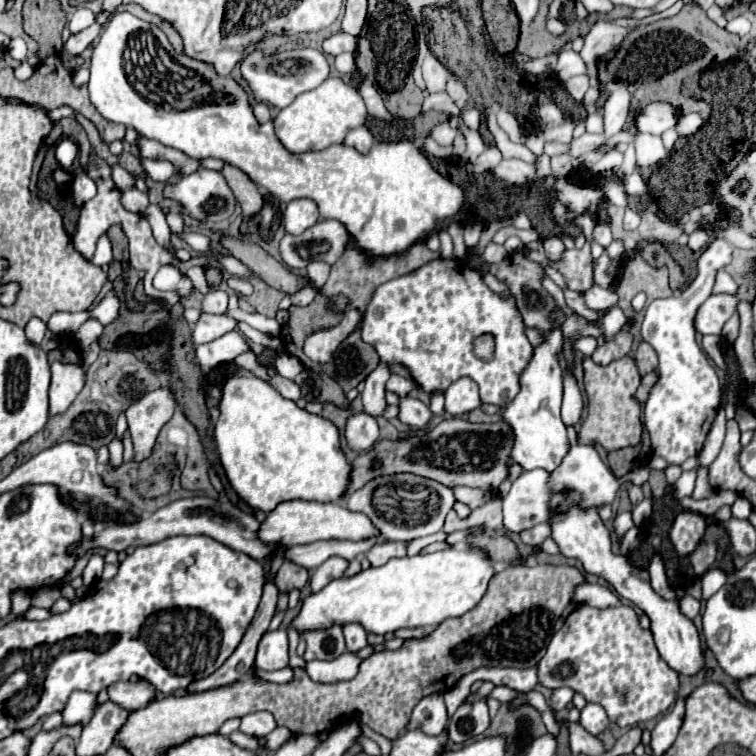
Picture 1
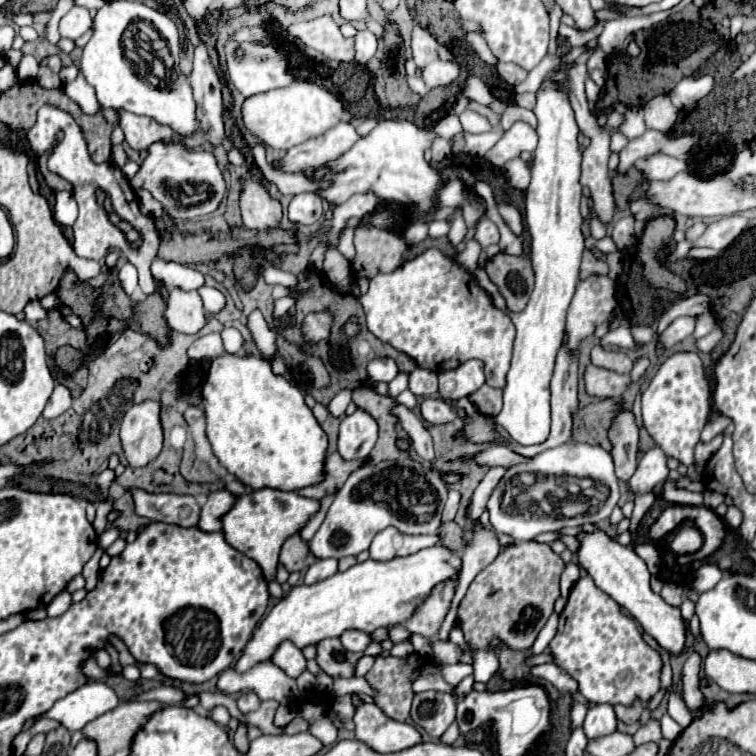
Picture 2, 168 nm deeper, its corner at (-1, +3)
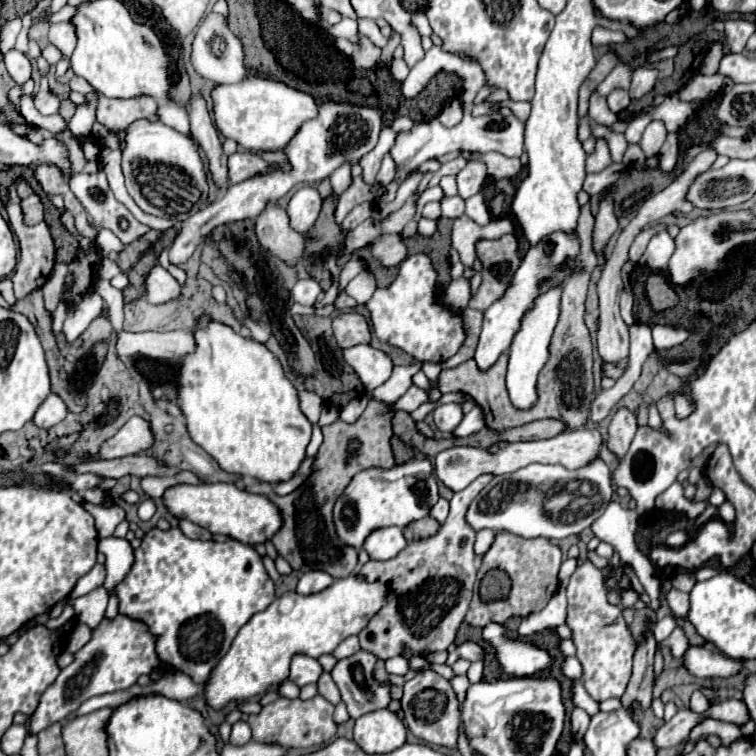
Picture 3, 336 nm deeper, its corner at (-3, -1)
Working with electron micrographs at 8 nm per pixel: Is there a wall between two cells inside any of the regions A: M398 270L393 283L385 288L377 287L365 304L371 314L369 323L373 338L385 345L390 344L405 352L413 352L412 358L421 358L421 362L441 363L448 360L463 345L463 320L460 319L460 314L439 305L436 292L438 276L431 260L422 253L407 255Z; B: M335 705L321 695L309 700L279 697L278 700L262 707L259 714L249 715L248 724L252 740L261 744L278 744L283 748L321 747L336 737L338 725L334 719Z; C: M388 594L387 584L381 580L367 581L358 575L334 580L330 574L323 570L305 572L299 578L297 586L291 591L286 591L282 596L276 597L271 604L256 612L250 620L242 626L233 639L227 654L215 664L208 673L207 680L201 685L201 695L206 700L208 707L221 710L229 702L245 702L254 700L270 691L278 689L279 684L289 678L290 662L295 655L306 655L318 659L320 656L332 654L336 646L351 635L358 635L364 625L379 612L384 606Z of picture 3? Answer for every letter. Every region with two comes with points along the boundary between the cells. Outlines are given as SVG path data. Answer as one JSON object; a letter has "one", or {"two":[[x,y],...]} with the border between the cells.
{"A":"one","B":"one","C":{"two":[[334,580],[322,590],[307,595],[298,593],[293,589]]}}

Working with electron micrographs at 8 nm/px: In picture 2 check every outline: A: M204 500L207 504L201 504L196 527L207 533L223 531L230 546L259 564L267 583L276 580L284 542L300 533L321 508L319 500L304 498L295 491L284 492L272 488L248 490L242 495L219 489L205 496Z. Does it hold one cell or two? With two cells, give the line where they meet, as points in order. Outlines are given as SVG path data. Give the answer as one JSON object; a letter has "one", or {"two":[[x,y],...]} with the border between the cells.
{"A":{"two":[[237,495],[232,506],[222,516],[222,530]]}}

